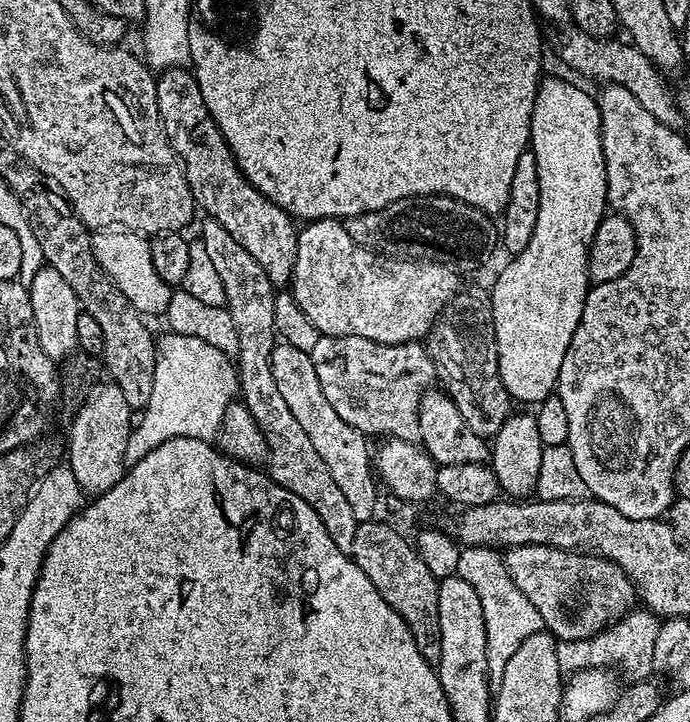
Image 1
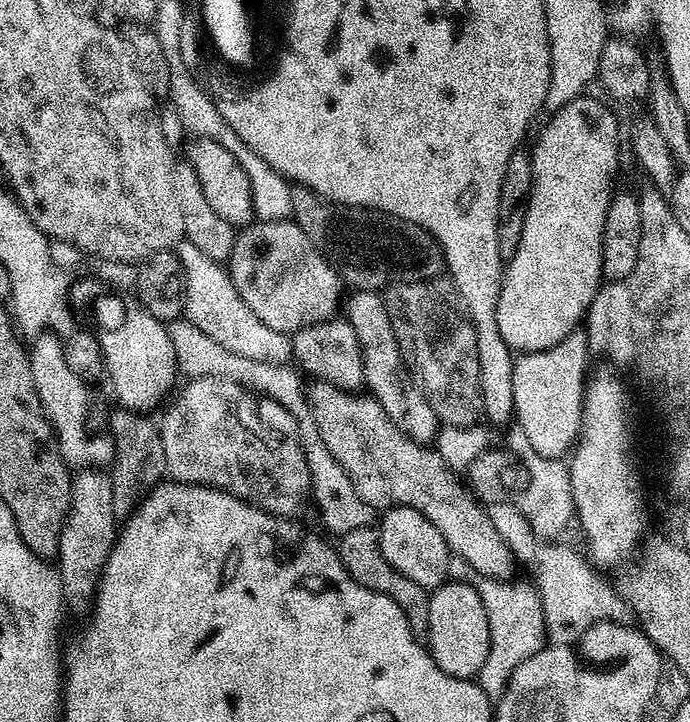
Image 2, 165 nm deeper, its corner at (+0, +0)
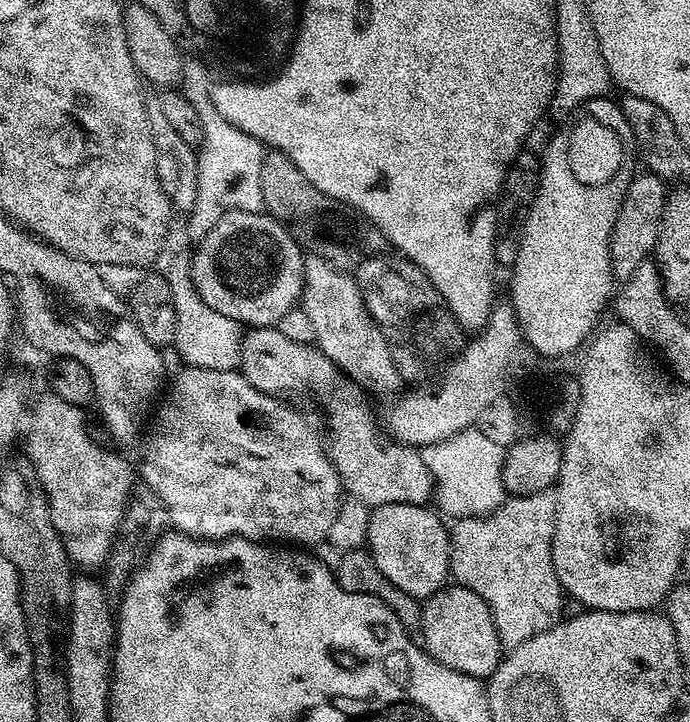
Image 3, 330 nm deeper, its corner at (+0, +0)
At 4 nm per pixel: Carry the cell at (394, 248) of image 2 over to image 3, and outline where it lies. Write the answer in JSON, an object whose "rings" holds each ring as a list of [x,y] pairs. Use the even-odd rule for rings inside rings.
{"rings":[[[265,151],[262,158],[262,198],[263,211],[283,224],[311,255],[326,258],[330,266],[355,270],[363,260],[379,257],[385,251],[386,241],[378,226],[322,194],[322,190],[318,190],[318,186],[314,186],[314,182],[310,182],[310,178],[306,178],[306,174],[286,158],[286,154]]]}

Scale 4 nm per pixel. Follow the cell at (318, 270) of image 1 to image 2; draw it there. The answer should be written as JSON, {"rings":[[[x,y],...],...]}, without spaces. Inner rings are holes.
{"rings":[[[291,219],[261,220],[241,227],[236,233],[234,250],[226,262],[228,276],[234,282],[234,290],[242,294],[242,300],[270,330],[294,334],[300,328],[333,319],[337,315],[336,307],[341,307],[340,288],[342,281],[332,263],[326,259],[302,234],[302,230]]]}

